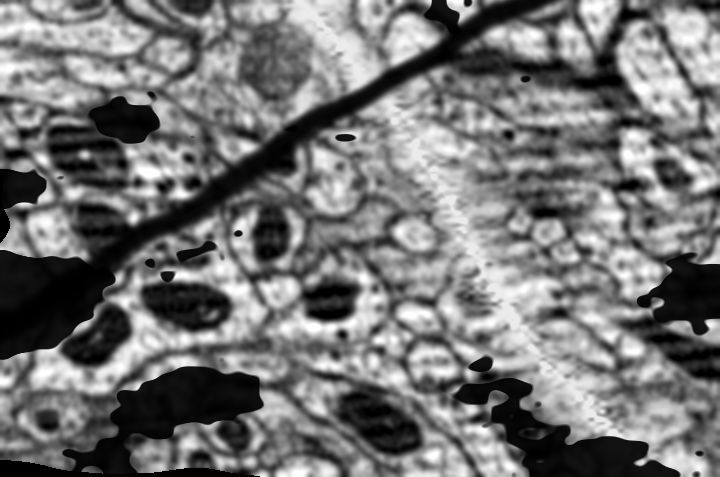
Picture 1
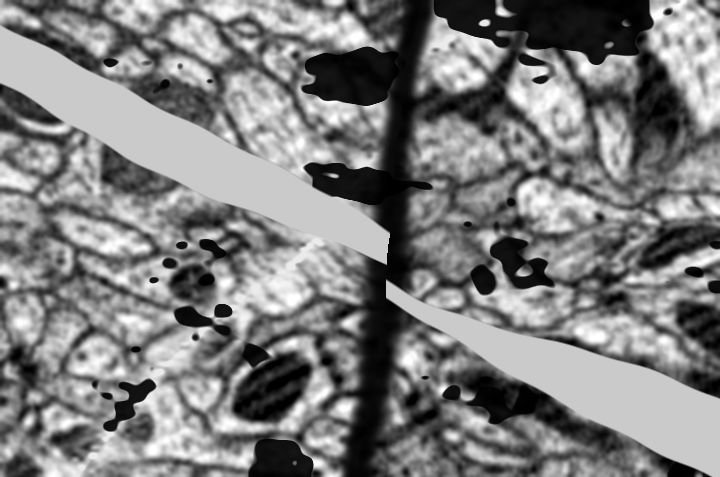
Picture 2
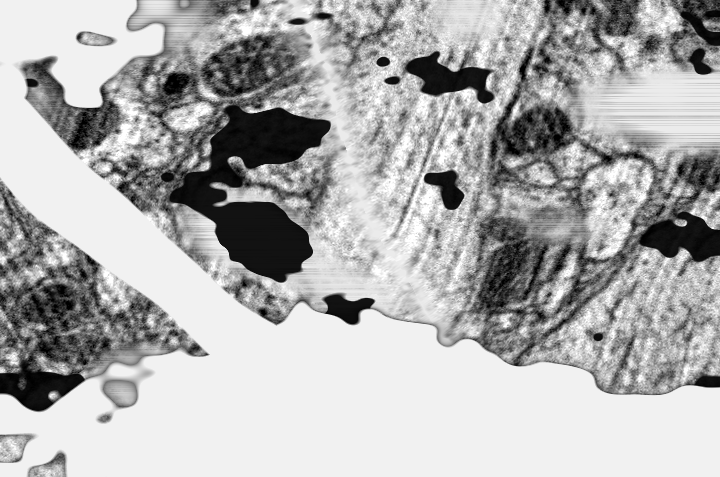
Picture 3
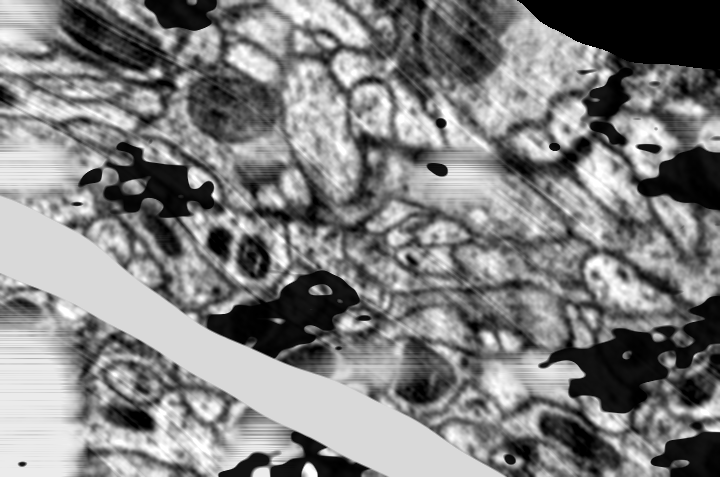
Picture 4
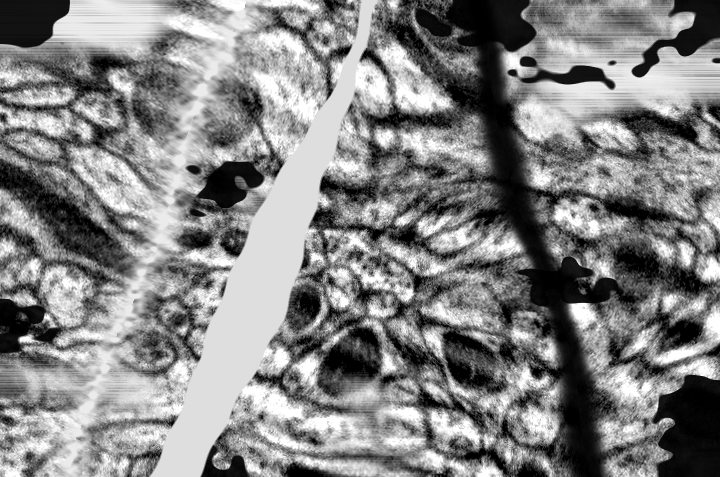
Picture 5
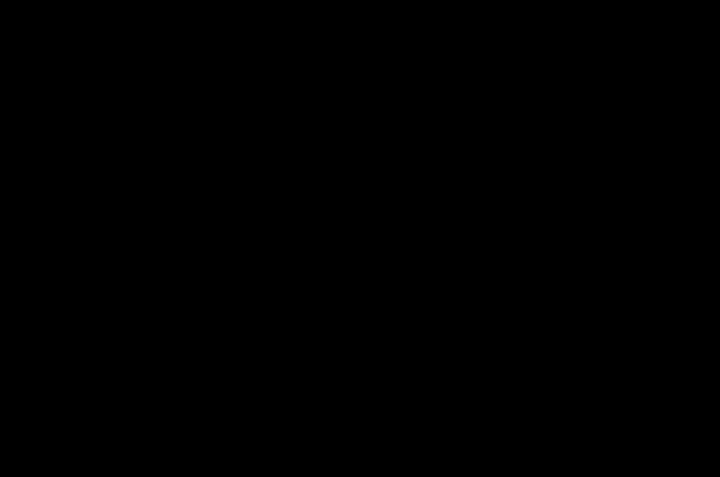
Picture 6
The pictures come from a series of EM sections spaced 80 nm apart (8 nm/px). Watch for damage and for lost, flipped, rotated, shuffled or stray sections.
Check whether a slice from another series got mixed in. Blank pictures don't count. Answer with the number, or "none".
3

